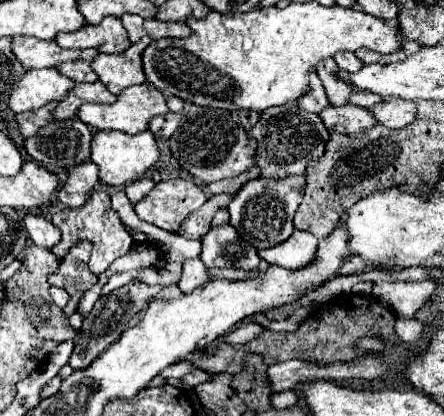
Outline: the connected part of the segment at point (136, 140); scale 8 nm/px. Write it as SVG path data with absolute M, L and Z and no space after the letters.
M96 132L92 136L92 152L90 160L96 162L98 166L98 176L102 184L108 186L120 186L120 184L130 184L136 178L142 178L160 158L160 150L156 146L156 138L152 132L140 132L140 134L126 134L126 132Z

